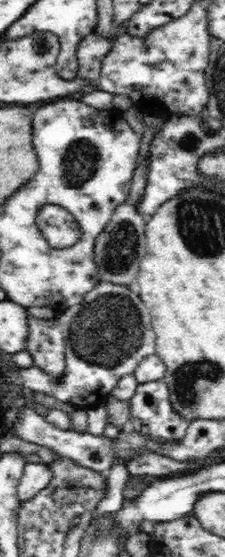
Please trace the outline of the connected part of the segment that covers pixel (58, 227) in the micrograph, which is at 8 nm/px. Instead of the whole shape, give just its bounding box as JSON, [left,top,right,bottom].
[37,206,80,249]

